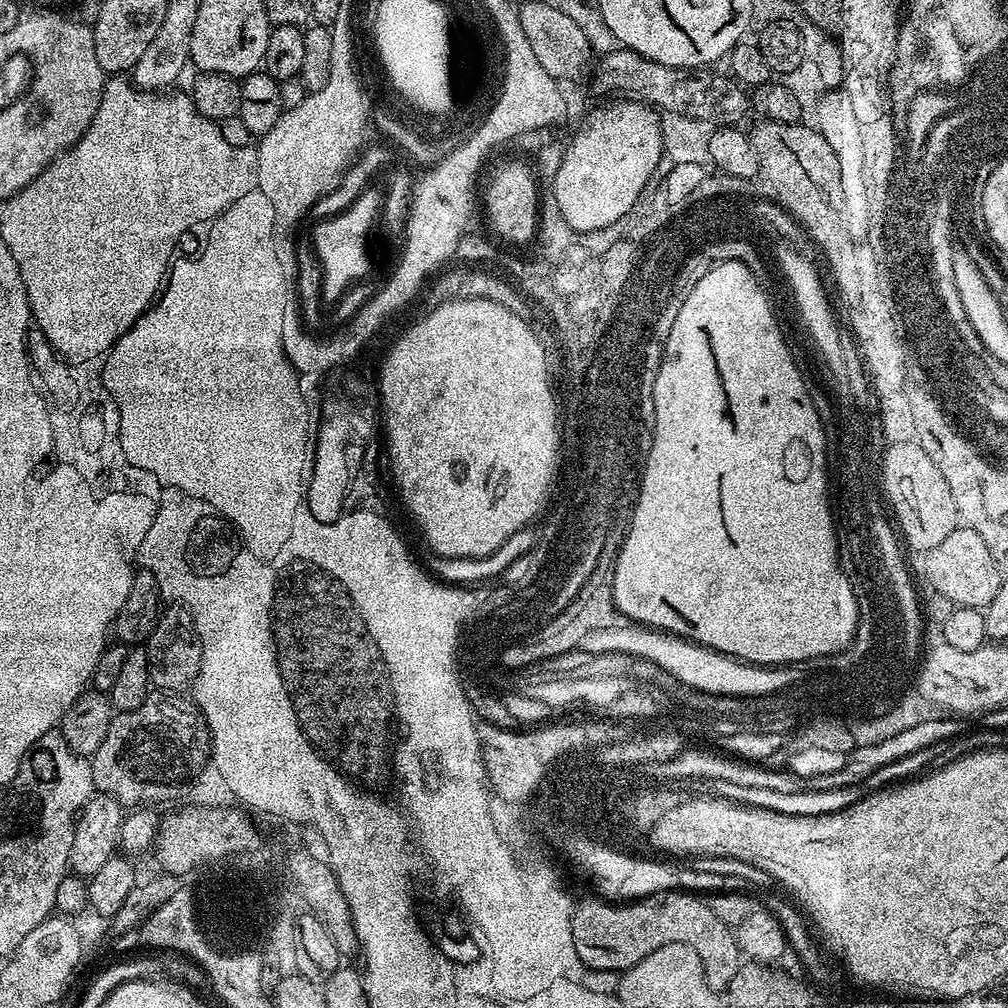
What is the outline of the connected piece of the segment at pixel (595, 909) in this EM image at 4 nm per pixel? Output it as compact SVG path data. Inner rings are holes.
M683 890L660 892L644 900L613 902L588 894L588 904L581 905L576 917L576 928L582 924L584 934L596 934L596 966L606 967L611 974L623 974L633 968L642 958L654 954L662 946L685 944L694 946L695 959L708 972L720 976L719 987L728 989L734 974L742 967L742 953L736 933L718 914L711 903L699 895Z

